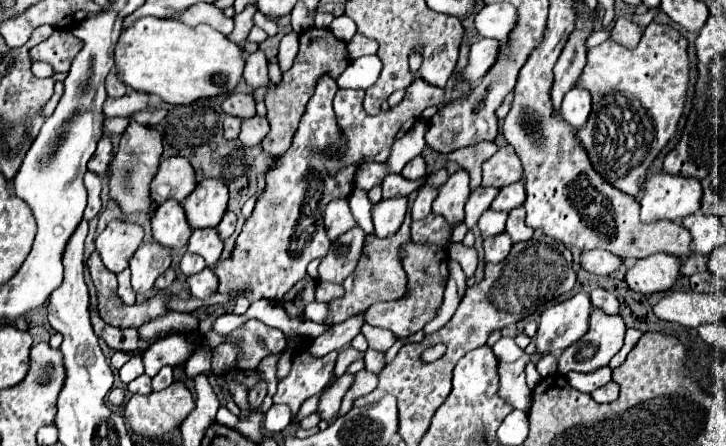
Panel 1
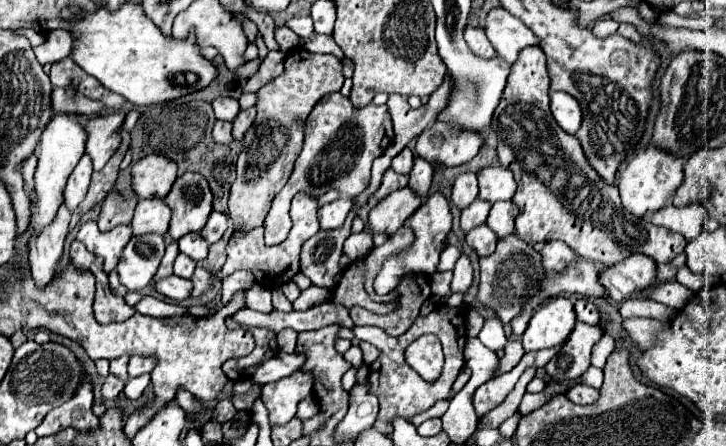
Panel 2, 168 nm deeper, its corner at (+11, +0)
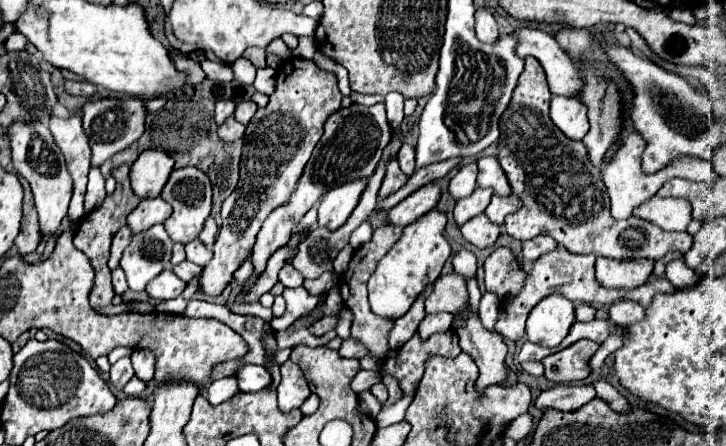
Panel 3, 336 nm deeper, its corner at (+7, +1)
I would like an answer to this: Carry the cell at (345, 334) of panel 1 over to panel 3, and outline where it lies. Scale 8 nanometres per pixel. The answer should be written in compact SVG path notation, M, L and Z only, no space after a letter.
M245 364L245 368L241 368L241 372L237 372L237 382L239 382L241 392L259 392L273 382L273 376L271 376L269 368L265 368L265 366Z

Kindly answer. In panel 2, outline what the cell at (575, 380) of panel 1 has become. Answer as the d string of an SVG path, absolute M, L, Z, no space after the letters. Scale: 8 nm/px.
M591 367L587 373L581 375L581 383L587 383L587 385L591 385L591 387L595 387L595 389L601 389L601 383L603 383L603 371Z

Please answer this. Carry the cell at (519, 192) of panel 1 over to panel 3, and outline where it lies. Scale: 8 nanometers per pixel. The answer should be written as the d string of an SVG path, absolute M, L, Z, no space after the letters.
M485 156L477 160L479 164L479 176L477 176L477 184L481 188L493 188L495 194L499 196L509 196L511 194L511 186L509 180L503 172L503 168L499 166L495 156Z

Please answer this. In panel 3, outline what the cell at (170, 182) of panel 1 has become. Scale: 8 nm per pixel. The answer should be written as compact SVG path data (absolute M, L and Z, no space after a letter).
M145 150L131 166L131 188L139 198L157 198L173 172L175 160L161 150Z

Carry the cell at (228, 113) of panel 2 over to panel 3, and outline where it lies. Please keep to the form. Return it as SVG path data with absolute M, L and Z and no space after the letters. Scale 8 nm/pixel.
M217 100L215 102L215 122L221 124L225 118L233 116L235 108L237 108L237 104L233 100Z

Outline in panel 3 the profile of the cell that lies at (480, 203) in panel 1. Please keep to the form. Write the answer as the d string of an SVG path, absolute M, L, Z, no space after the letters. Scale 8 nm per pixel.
M465 164L459 168L459 172L449 182L449 194L455 200L471 196L471 192L477 188L477 164Z

